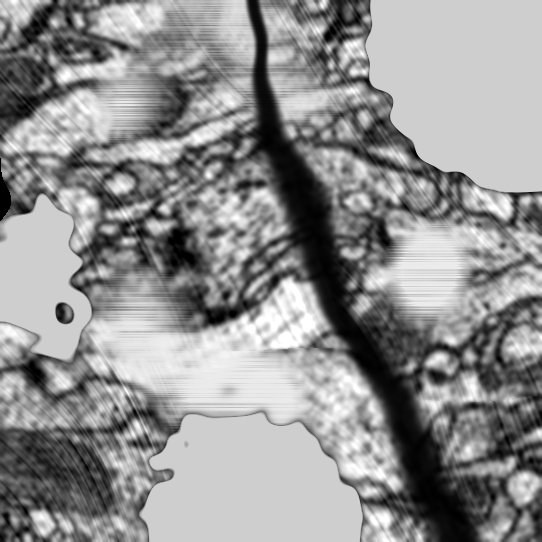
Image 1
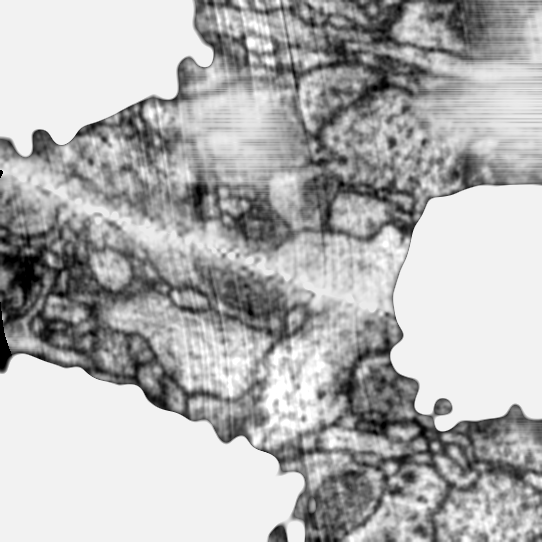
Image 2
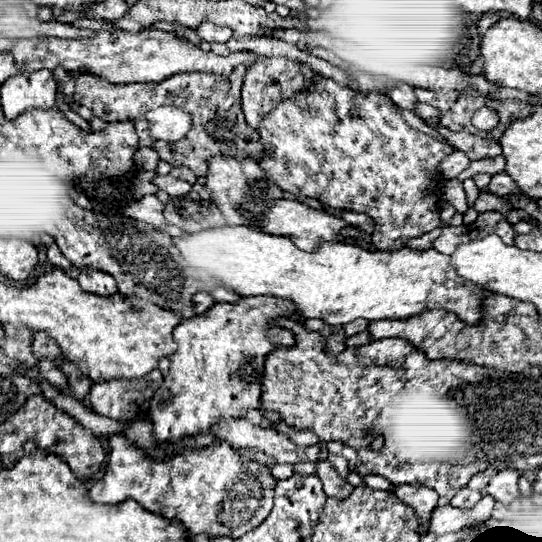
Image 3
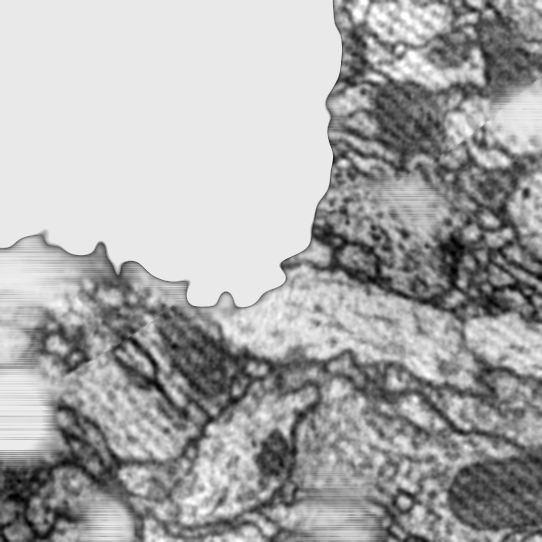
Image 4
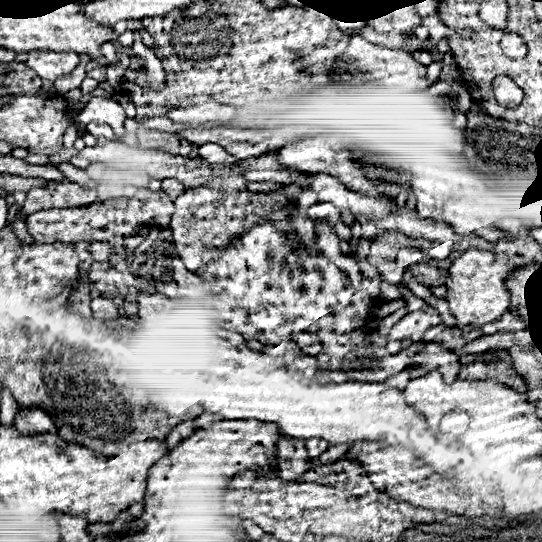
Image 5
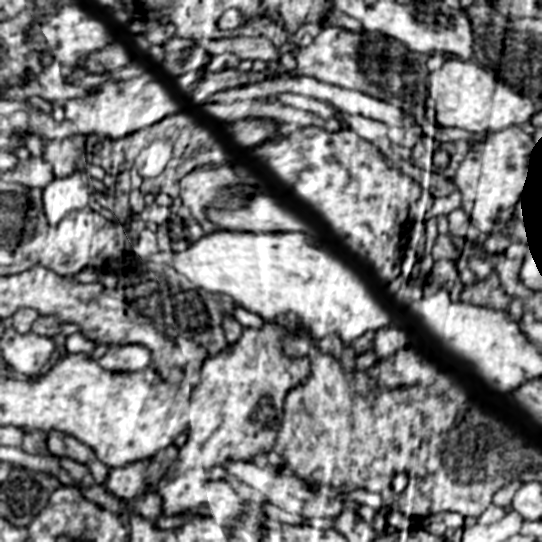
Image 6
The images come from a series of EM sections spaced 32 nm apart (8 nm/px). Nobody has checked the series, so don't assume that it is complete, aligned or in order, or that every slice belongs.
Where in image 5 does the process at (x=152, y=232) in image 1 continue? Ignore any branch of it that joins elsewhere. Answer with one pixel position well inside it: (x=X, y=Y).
(x=388, y=292)

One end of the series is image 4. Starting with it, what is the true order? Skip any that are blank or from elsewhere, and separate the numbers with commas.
4, 6, 3, 2, 1, 5

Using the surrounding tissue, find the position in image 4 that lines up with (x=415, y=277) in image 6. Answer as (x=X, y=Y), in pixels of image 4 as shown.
(x=474, y=296)

